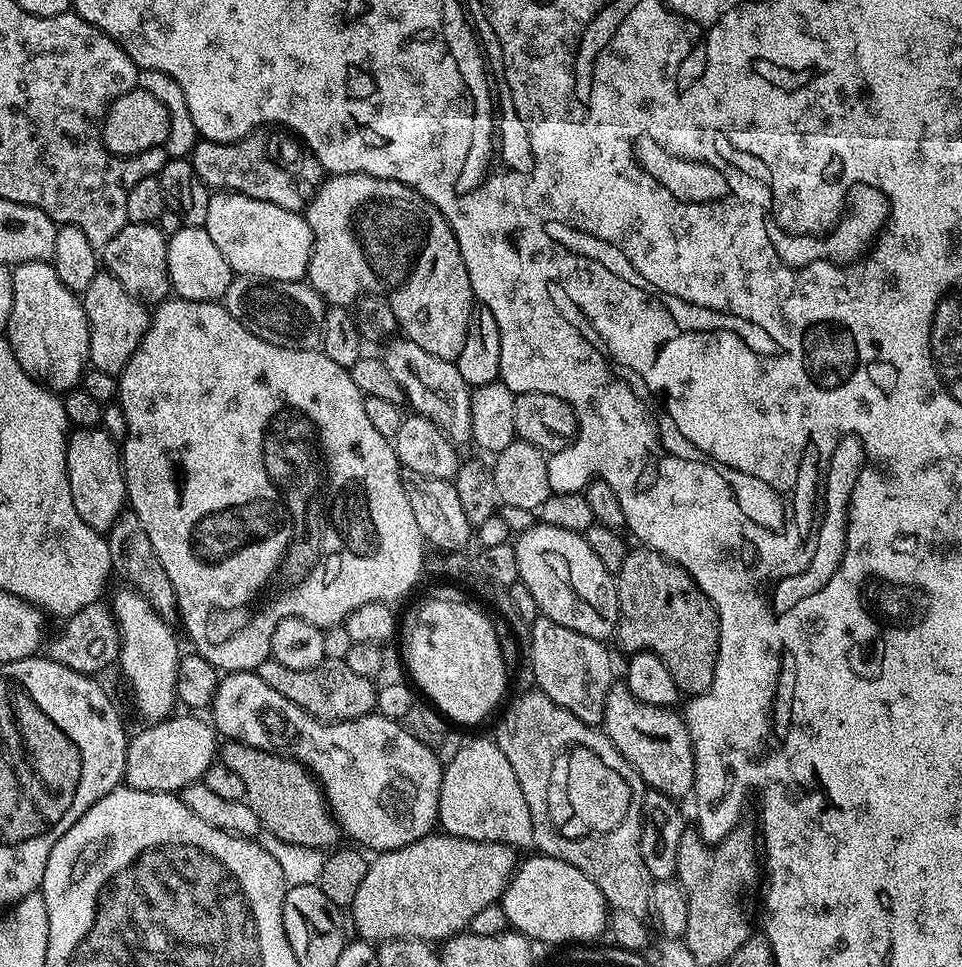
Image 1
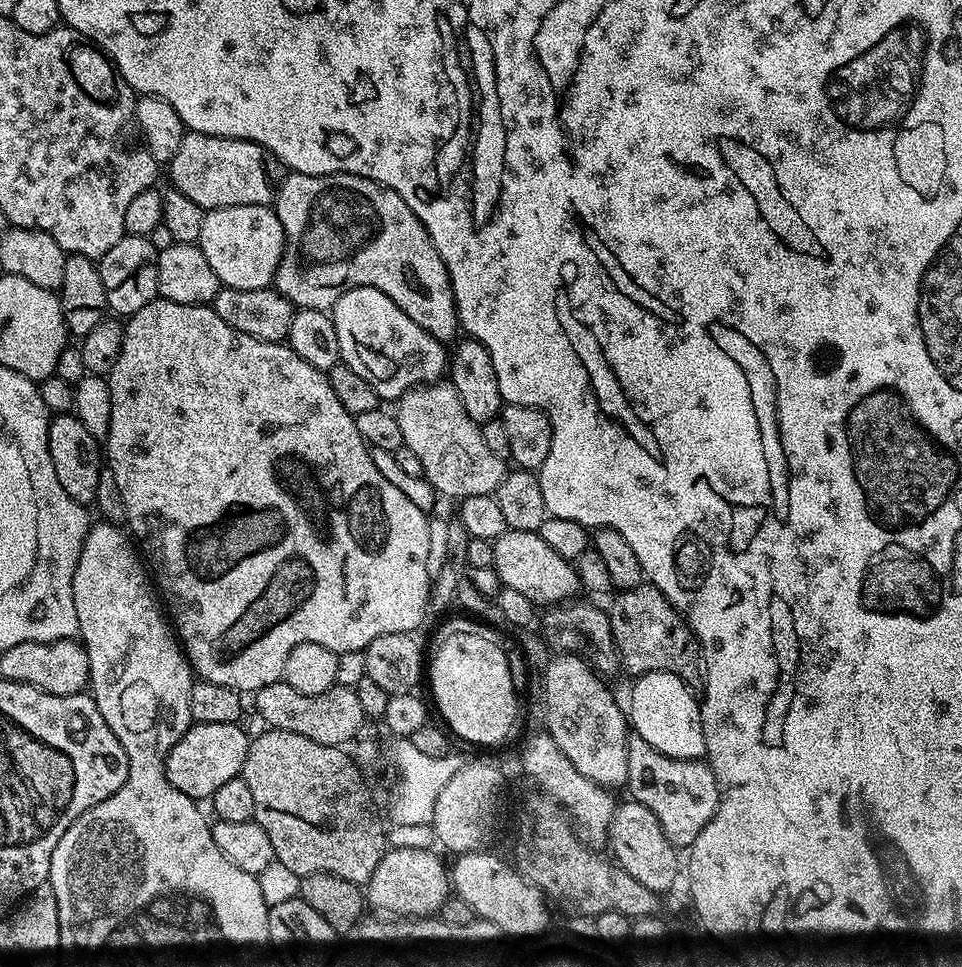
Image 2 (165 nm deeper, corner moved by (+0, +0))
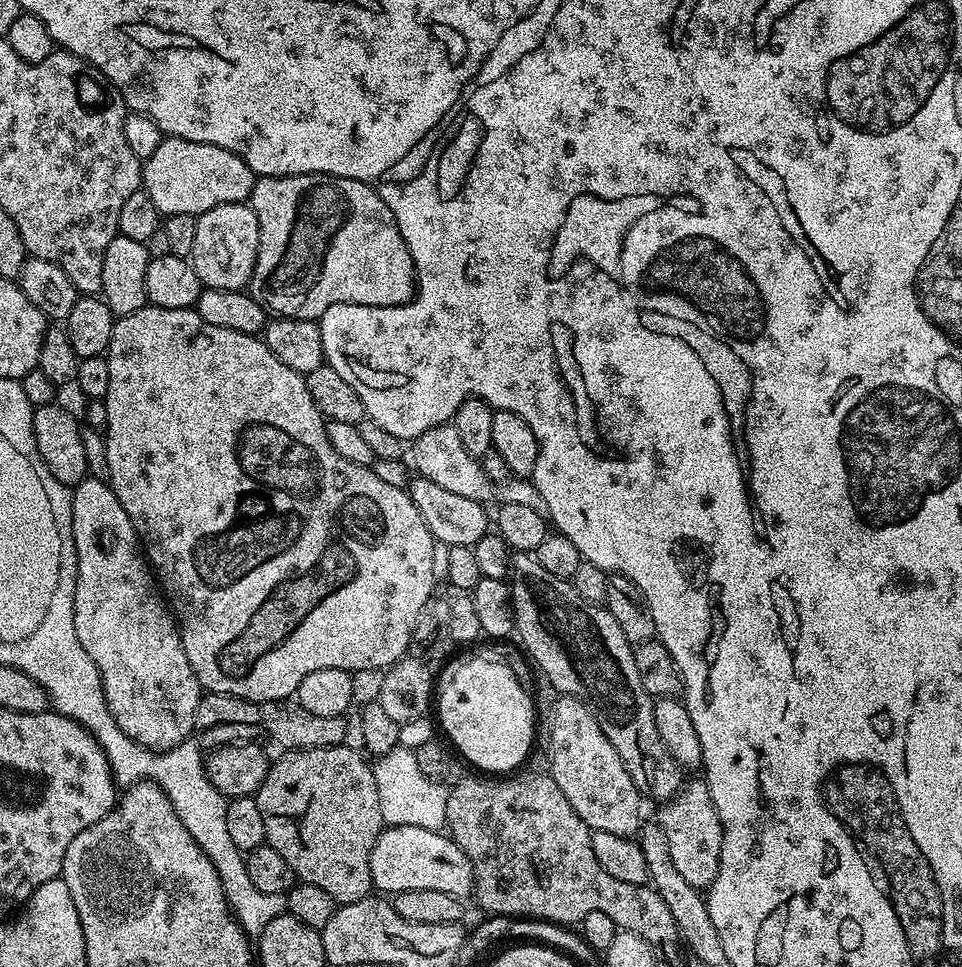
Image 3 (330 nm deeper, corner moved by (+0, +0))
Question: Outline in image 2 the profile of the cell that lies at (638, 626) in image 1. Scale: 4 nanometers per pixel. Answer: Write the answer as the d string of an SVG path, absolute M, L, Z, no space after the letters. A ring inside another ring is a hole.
M647 582L615 593L616 601L607 609L608 621L614 634L620 668L632 672L633 677L650 671L669 671L677 675L688 688L695 689L702 680L700 643L692 627L684 621L680 611Z

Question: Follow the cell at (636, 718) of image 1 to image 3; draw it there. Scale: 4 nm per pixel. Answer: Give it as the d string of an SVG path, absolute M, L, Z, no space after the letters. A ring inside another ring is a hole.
M689 779L680 791L663 805L658 817L662 834L670 842L670 858L678 874L690 882L690 886L701 890L711 888L714 878L720 872L720 855L722 854L722 822L710 798L710 790L703 779Z

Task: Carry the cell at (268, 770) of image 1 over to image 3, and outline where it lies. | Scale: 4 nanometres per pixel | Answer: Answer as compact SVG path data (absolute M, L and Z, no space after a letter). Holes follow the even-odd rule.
M337 744L334 748L288 750L283 755L284 757L281 760L273 759L271 761L266 778L255 795L258 810L262 810L262 818L266 822L266 843L274 850L278 850L278 854L282 854L282 858L286 858L286 866L290 866L293 877L297 881L326 890L326 894L330 894L330 898L334 898L337 905L358 902L362 898L366 898L373 891L372 875L370 874L370 854L374 850L374 842L378 842L381 832L386 827L382 818L382 806L378 806L378 786L374 782L372 764L369 761L364 761L363 758L365 759L365 757L359 751L348 749L345 744Z

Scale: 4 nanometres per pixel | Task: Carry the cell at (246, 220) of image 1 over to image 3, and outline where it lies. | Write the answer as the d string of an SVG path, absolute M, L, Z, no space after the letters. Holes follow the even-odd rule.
M247 203L214 206L196 217L196 225L198 230L194 234L194 250L190 259L201 285L204 288L235 292L247 289L252 278L254 262L258 258L258 218L254 218L254 210L251 206Z

